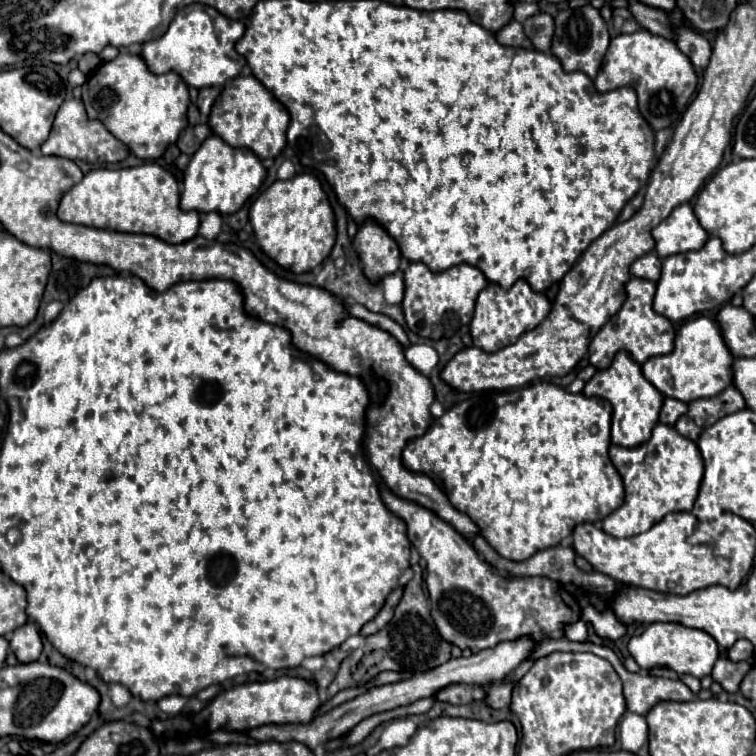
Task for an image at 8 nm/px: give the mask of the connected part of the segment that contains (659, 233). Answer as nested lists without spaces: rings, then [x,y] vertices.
[[[690,204],[676,206],[672,214],[652,230],[652,236],[656,240],[654,250],[660,258],[700,250],[708,240],[708,232],[700,226]]]

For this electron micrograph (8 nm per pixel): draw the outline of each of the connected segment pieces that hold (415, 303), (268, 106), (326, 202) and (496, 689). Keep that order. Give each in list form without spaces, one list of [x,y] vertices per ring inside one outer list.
[[[410,262],[404,272],[404,284],[406,292],[402,300],[402,310],[408,328],[424,338],[432,338],[432,330],[436,330],[434,338],[450,338],[462,326],[470,324],[476,296],[488,286],[488,280],[476,266],[470,264],[458,264],[446,272],[432,272],[422,262]]]
[[[238,76],[230,80],[216,104],[212,106],[212,114],[208,120],[212,132],[216,132],[224,142],[234,148],[250,148],[258,158],[276,158],[286,144],[286,130],[290,124],[288,110],[272,96],[270,90],[254,76]]]
[[[298,174],[290,180],[276,180],[250,208],[250,222],[258,234],[260,248],[290,272],[308,272],[320,266],[336,242],[336,222],[330,198],[316,174]]]
[[[496,682],[496,684],[490,684],[488,686],[486,702],[492,708],[506,708],[510,704],[510,694],[512,694],[512,684]]]

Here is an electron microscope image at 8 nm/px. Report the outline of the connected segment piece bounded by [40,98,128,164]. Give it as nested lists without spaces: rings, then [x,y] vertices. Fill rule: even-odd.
[[[66,100],[54,120],[54,126],[50,130],[48,140],[42,144],[42,154],[52,154],[52,156],[62,156],[62,158],[70,158],[70,160],[86,160],[90,164],[114,164],[114,162],[122,162],[128,156],[128,148],[116,140],[106,126],[100,120],[92,120],[88,118],[82,100]]]

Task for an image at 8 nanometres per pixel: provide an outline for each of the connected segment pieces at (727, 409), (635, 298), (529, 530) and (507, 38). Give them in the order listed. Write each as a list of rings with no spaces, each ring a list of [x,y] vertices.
[[[728,386],[724,392],[720,392],[714,398],[706,398],[706,400],[694,400],[688,404],[688,416],[700,426],[700,428],[708,428],[712,426],[716,420],[744,410],[746,402],[742,398],[742,394],[738,392],[736,386]]]
[[[632,278],[626,284],[626,302],[622,304],[622,308],[604,324],[604,328],[590,342],[588,358],[590,358],[590,364],[594,368],[598,368],[598,370],[608,368],[612,364],[612,358],[620,350],[630,352],[632,358],[638,364],[644,364],[648,358],[664,356],[664,354],[672,352],[676,330],[674,330],[674,326],[668,318],[664,318],[664,316],[660,316],[652,310],[654,294],[656,294],[656,284],[652,280]]]
[[[536,382],[536,384],[528,384],[524,388],[506,390],[506,392],[480,392],[476,396],[452,406],[450,410],[446,410],[446,414],[442,418],[438,418],[438,422],[434,426],[430,426],[424,436],[410,440],[402,452],[402,458],[404,458],[404,466],[408,470],[432,476],[442,486],[442,490],[448,494],[450,502],[460,512],[470,514],[480,524],[482,536],[488,540],[488,544],[500,556],[514,560],[514,562],[522,562],[522,560],[528,560],[530,556],[534,556],[538,550],[558,546],[566,536],[572,534],[574,526],[578,526],[582,522],[598,522],[598,520],[606,518],[612,510],[616,510],[624,502],[622,478],[608,458],[610,418],[612,418],[612,404],[608,400],[596,398],[596,396],[588,398],[584,394],[572,394],[572,392],[568,392],[556,384],[550,384],[550,382]]]
[[[510,20],[500,32],[496,32],[496,40],[504,46],[520,46],[520,48],[532,48],[532,42],[524,36],[522,24],[516,20]]]

